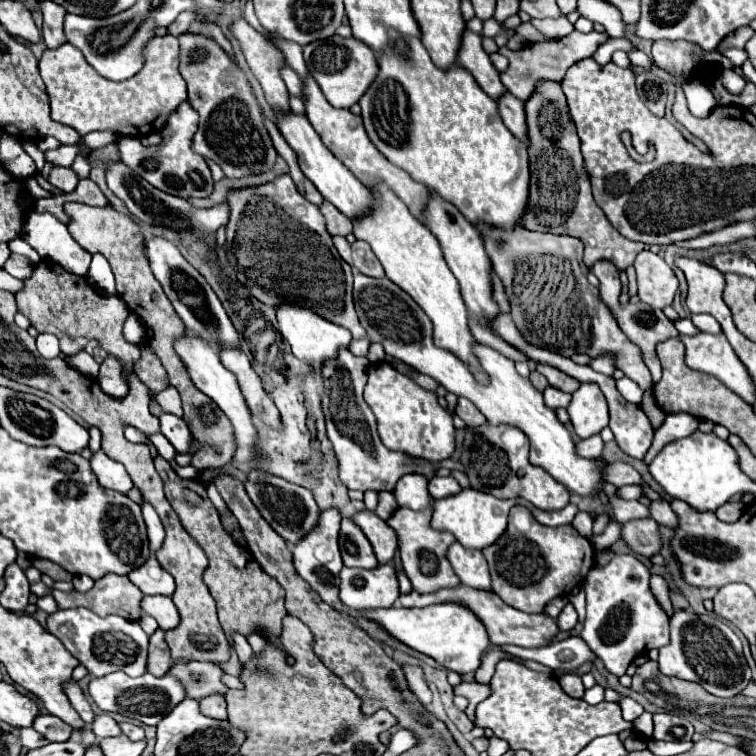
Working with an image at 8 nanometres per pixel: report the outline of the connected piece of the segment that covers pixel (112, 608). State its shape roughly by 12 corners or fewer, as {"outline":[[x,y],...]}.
{"outline":[[107,574],[85,594],[57,590],[59,608],[141,618],[143,594],[127,576]]}

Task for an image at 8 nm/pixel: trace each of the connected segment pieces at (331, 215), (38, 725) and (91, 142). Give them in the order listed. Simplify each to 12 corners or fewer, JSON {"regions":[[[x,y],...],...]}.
{"regions":[[[333,204],[319,206],[327,220],[327,230],[347,236],[353,222],[343,216]],[[39,714],[33,728],[49,742],[65,742],[73,732],[53,714]],[[89,132],[81,138],[91,150],[111,144],[111,132]]]}

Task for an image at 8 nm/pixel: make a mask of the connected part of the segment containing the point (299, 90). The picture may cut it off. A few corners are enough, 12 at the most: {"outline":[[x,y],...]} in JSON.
{"outline":[[289,66],[283,80],[289,94],[305,102],[305,84]]}

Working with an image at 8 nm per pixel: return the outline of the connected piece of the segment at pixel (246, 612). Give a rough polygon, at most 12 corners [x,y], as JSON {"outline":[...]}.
{"outline":[[155,456],[165,496],[203,548],[219,622],[281,644],[285,592],[219,522],[197,480]]}

